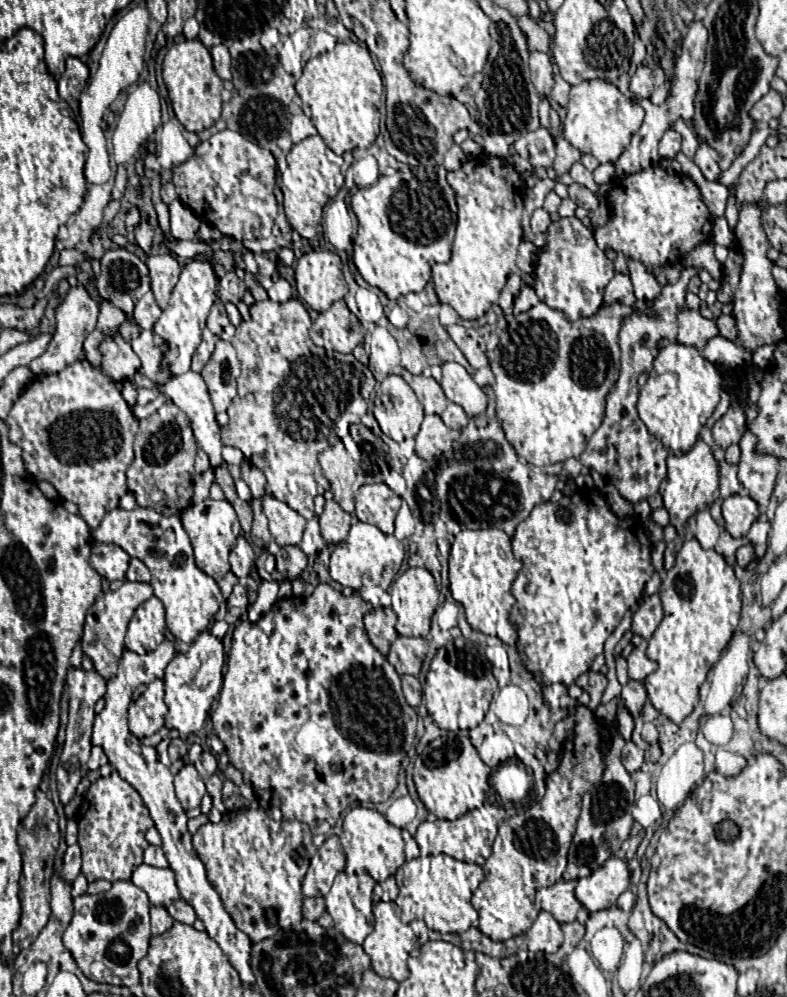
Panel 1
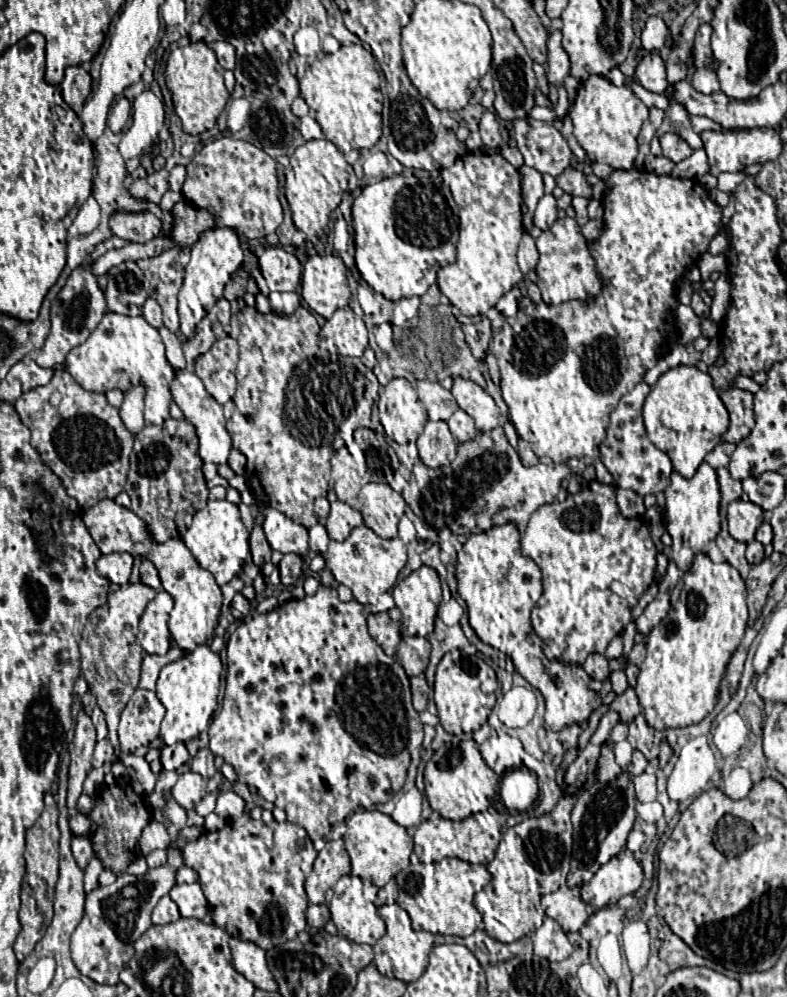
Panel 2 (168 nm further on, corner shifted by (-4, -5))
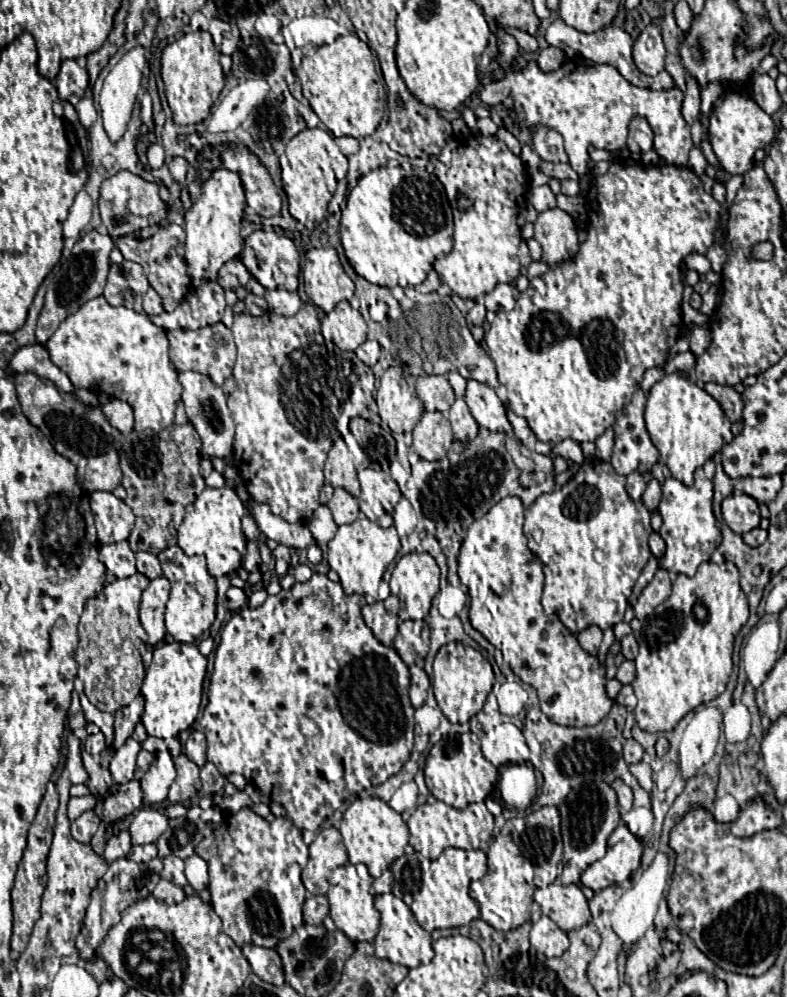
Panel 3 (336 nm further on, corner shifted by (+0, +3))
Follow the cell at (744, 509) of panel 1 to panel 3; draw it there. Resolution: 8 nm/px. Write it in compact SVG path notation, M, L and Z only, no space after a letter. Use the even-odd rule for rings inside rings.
M734 493L722 501L722 517L734 533L742 535L758 527L760 509L758 509L758 503L750 495Z

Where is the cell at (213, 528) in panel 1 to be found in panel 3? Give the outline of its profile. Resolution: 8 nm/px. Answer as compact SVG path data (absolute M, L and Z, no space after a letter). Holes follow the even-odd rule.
M206 487L200 497L196 497L192 505L188 505L184 521L178 527L180 549L186 555L206 555L208 573L212 577L222 577L236 571L242 565L242 555L246 551L246 535L240 529L240 519L244 511L244 503L238 499L232 487Z

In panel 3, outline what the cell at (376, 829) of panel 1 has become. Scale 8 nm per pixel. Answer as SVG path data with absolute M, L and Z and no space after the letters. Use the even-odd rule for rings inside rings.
M376 797L356 799L346 811L340 827L344 845L348 849L348 857L352 865L366 865L372 877L380 877L398 857L404 855L404 847L408 845L408 827L400 813L396 813L388 803Z

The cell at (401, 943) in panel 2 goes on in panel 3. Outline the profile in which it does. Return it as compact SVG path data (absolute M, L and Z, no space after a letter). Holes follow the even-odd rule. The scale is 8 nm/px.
M392 893L376 895L374 905L382 915L380 931L378 931L376 939L374 939L374 949L376 949L378 959L388 959L388 961L392 961L396 965L404 965L408 969L414 969L414 967L418 967L422 963L432 961L432 937L430 937L428 931L424 931L416 923L412 911L408 909L408 905L402 899L394 897Z

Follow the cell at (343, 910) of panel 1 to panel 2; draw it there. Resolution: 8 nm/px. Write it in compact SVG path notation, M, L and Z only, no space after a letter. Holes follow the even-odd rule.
M344 875L336 883L330 913L338 933L354 943L374 945L386 931L374 903L366 901L362 895L360 877L354 875Z

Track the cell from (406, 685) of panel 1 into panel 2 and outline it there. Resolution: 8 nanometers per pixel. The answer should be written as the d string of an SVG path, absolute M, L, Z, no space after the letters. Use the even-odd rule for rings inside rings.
M412 677L412 701L414 701L414 709L416 711L424 711L428 705L428 695L430 695L430 687L426 683L424 677Z

